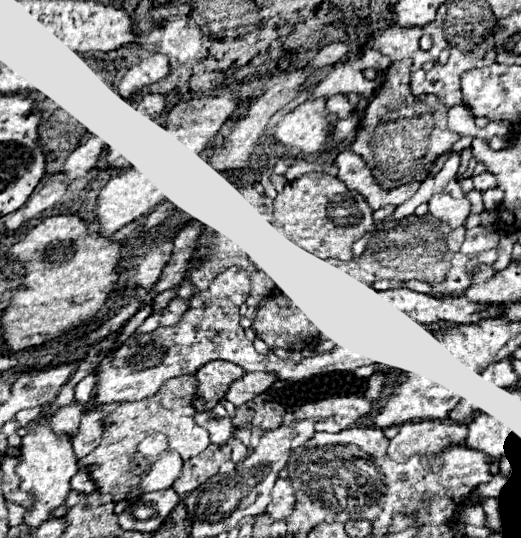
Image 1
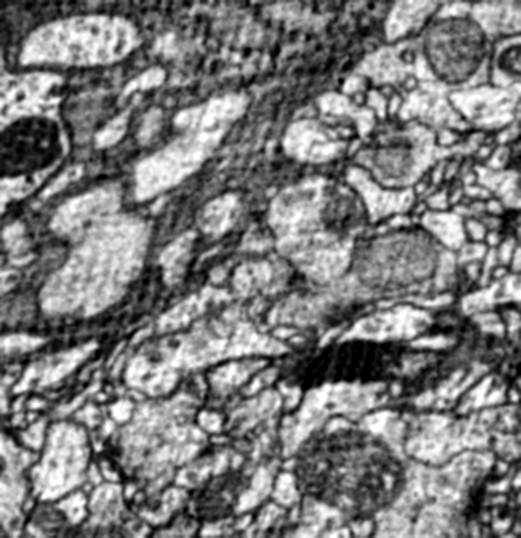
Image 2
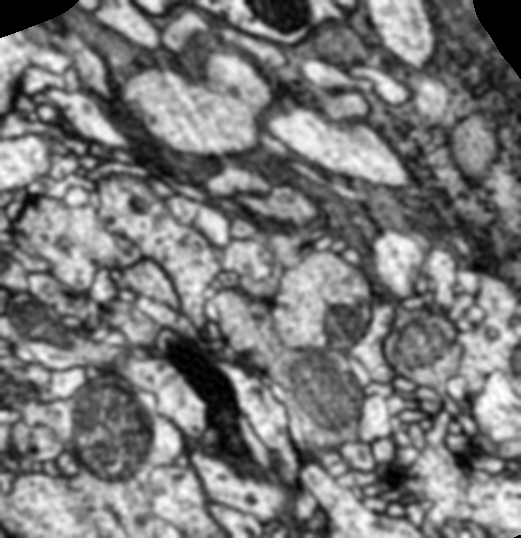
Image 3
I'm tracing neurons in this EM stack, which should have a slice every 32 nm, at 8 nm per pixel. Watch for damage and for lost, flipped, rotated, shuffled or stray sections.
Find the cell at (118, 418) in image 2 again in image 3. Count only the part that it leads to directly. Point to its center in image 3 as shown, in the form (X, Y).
(76, 197)

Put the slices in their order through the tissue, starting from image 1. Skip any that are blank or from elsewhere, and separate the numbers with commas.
1, 3, 2

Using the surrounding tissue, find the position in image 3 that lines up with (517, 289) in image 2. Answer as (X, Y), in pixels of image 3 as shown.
(345, 512)

